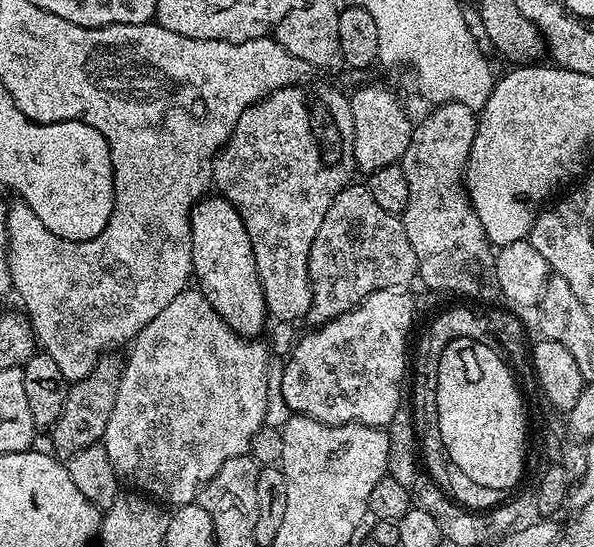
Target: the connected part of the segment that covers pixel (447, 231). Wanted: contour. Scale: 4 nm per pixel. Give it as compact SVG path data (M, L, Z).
M441 103L431 110L429 119L413 126L412 140L399 162L410 185L410 201L406 201L402 222L410 249L414 249L419 282L424 282L432 291L461 295L464 301L497 298L500 286L496 276L496 251L488 242L486 229L482 229L482 221L478 221L478 213L473 209L465 187L468 158L476 136L477 112L461 103Z

